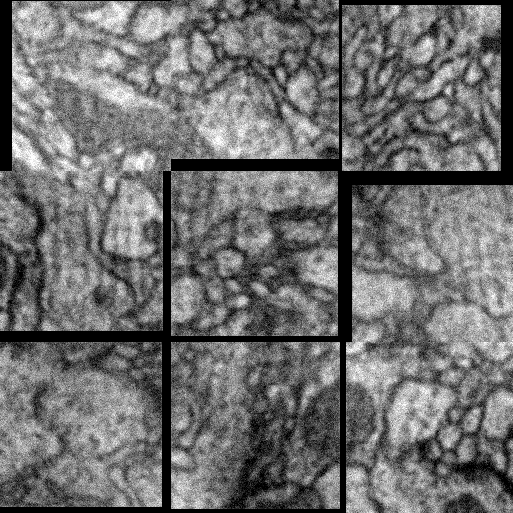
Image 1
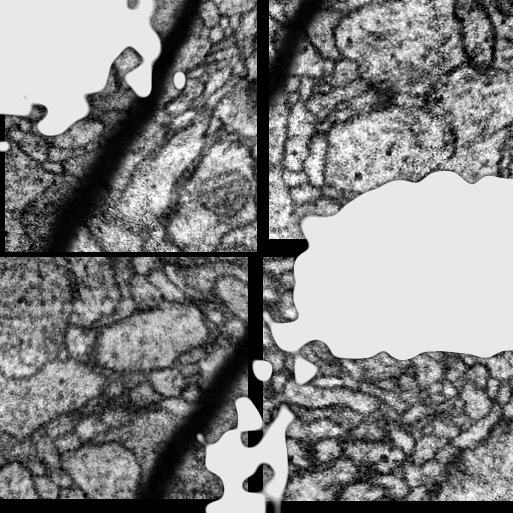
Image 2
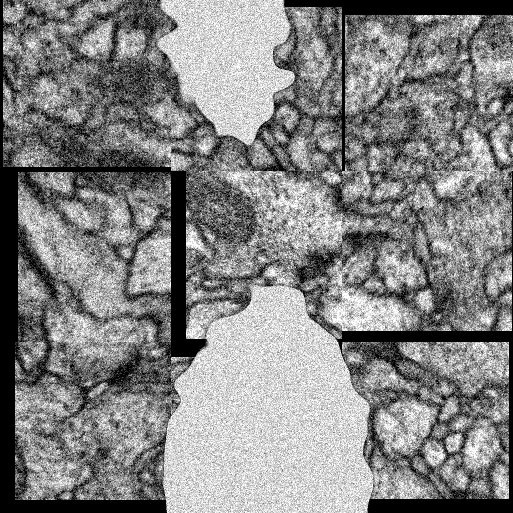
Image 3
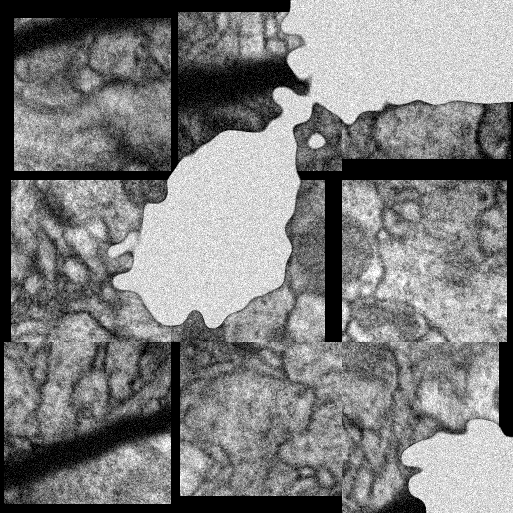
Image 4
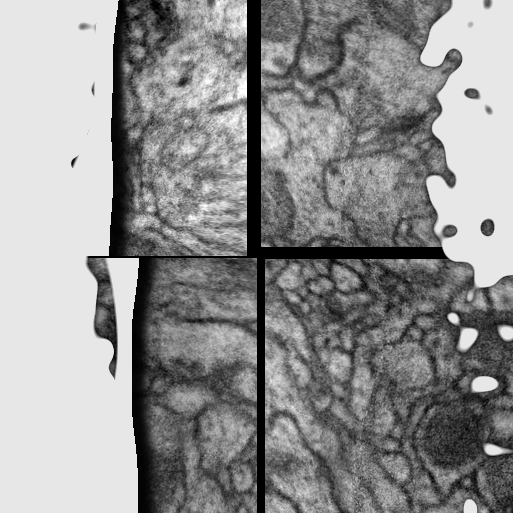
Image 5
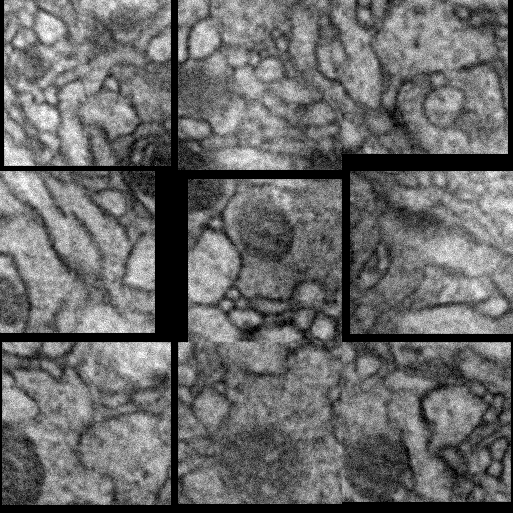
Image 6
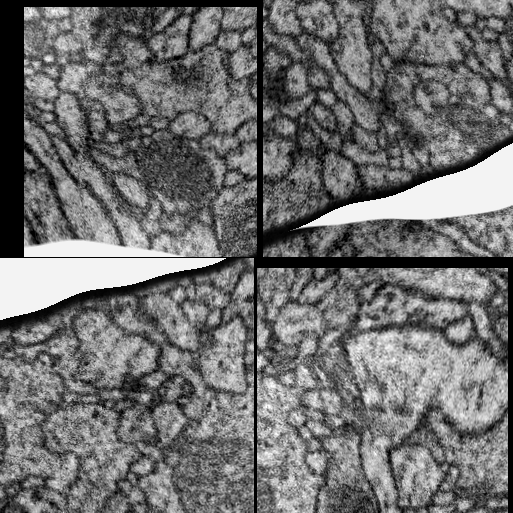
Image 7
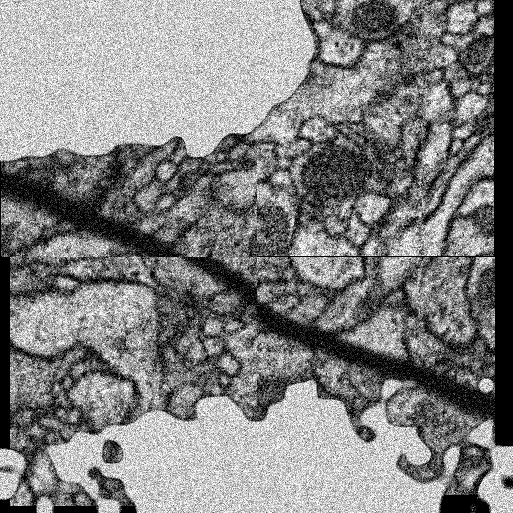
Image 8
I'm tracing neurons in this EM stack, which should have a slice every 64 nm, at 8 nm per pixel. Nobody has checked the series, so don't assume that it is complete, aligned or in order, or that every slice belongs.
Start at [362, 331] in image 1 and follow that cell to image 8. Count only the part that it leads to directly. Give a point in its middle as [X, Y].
[195, 354]

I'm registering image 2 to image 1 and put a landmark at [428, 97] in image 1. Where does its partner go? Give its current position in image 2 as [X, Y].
[307, 440]

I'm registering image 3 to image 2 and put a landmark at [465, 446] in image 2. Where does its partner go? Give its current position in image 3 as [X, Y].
[332, 185]

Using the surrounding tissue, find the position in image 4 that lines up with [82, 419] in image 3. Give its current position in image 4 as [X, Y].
[285, 388]

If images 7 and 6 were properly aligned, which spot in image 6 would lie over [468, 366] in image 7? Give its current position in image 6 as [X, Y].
[509, 329]

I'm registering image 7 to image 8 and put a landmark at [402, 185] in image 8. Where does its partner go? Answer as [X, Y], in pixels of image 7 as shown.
[101, 157]

